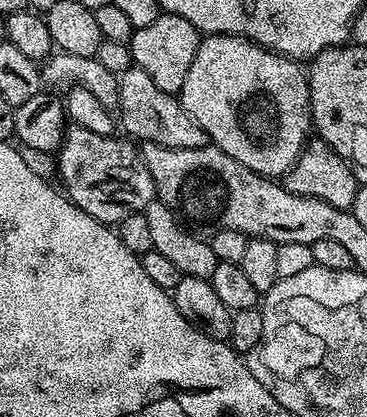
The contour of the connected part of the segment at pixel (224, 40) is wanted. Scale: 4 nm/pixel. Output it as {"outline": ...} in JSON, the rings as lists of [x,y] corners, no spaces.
{"outline":[[[211,33],[202,36],[199,51],[195,51],[195,59],[187,71],[187,79],[181,88],[179,100],[187,111],[187,115],[191,115],[191,119],[195,119],[195,123],[199,123],[199,127],[203,127],[203,131],[209,137],[210,142],[227,155],[231,155],[231,159],[235,159],[235,163],[243,163],[243,167],[247,167],[264,177],[281,179],[291,171],[291,167],[299,159],[302,151],[305,150],[311,137],[313,123],[313,113],[309,109],[309,79],[306,70],[302,66],[300,69],[297,65],[300,64],[294,58],[283,57],[280,53],[272,53],[271,50],[263,48],[262,45],[256,45],[254,41],[249,41],[245,37],[236,37],[226,33]]]}

